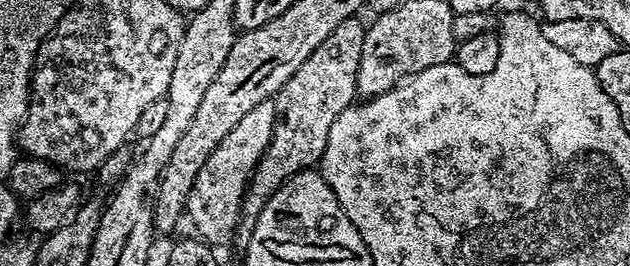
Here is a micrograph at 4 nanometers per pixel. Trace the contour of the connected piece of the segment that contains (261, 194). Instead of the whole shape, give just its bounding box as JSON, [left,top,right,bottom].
[236,16,366,247]

